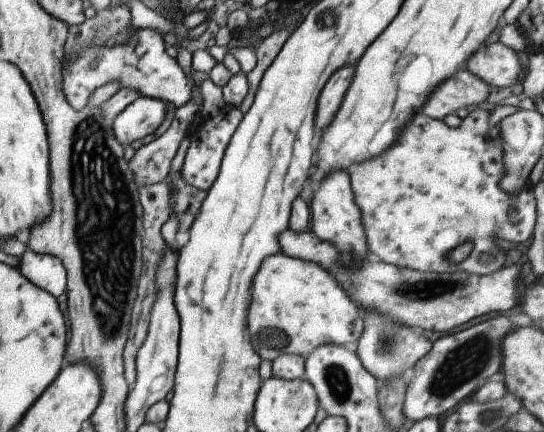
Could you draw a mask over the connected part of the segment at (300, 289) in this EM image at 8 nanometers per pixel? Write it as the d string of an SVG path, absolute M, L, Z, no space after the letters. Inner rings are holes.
M284 254L264 258L252 276L246 324L250 346L262 361L284 353L305 358L318 345L328 343L353 347L363 329L362 316L326 269Z

